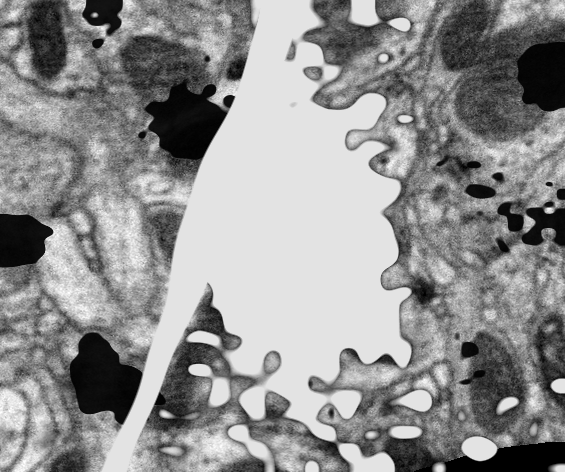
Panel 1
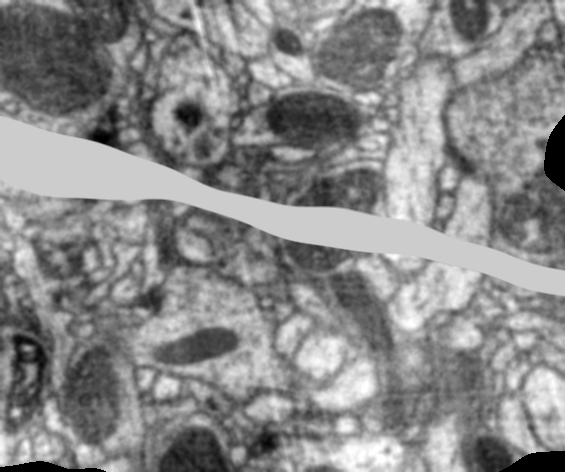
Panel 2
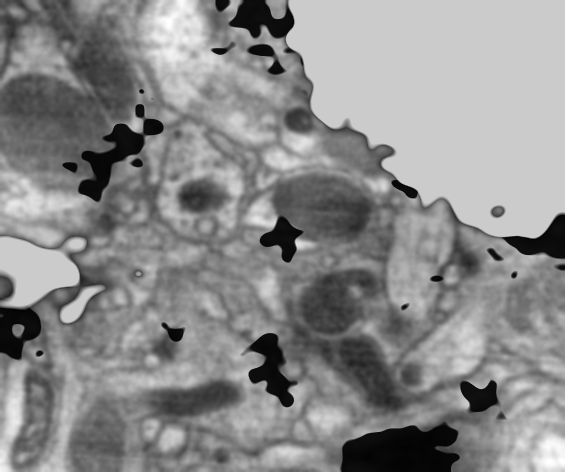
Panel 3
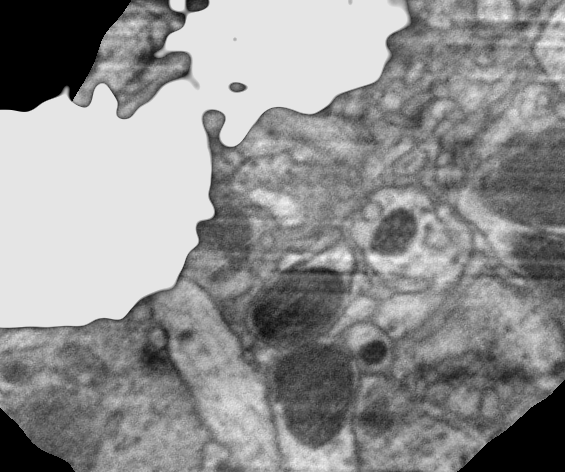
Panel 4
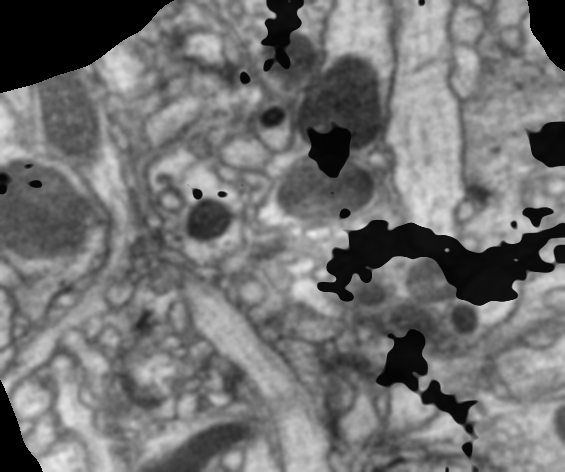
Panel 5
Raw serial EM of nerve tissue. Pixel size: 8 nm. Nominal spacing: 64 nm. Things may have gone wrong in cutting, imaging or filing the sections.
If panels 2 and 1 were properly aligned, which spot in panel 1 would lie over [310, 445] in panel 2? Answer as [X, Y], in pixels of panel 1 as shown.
[272, 441]

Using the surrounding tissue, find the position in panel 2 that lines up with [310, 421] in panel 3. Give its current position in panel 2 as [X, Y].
[301, 369]

